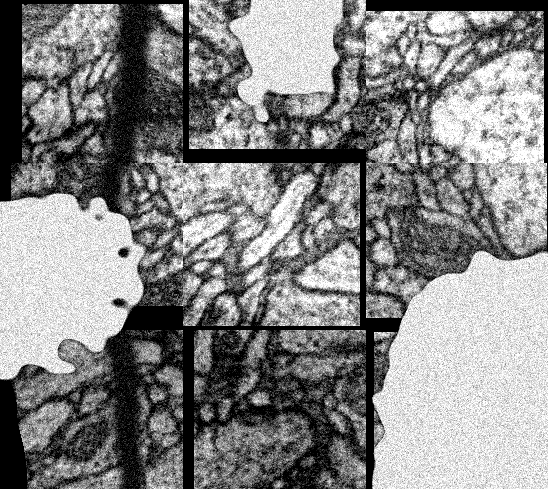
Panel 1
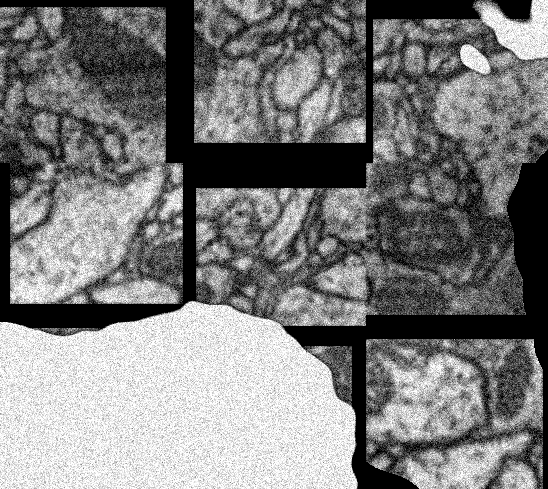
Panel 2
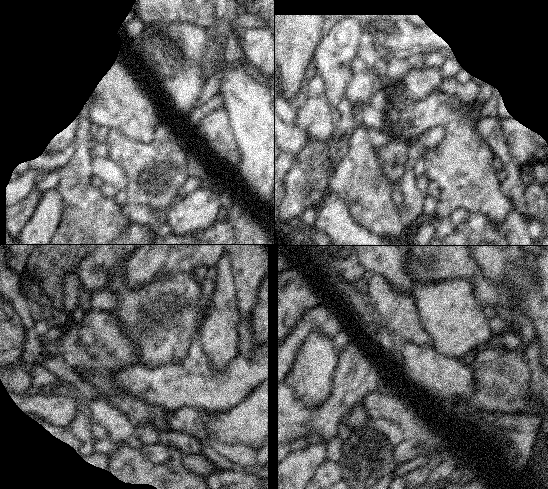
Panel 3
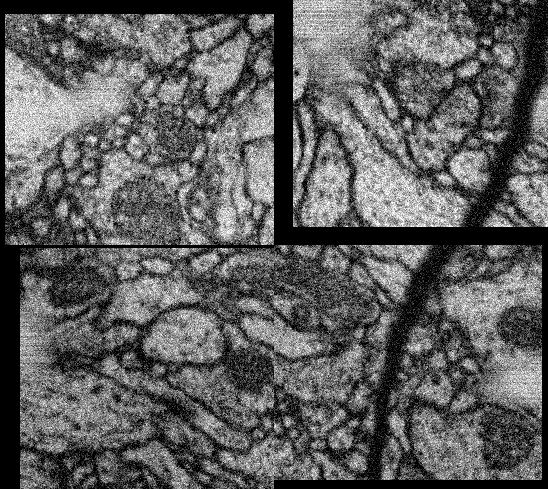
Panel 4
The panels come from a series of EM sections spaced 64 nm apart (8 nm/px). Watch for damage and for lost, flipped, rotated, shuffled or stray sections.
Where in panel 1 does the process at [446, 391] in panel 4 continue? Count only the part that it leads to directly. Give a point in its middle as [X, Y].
[93, 398]

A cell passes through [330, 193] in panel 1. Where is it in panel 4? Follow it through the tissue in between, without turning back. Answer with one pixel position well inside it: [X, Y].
[135, 209]

